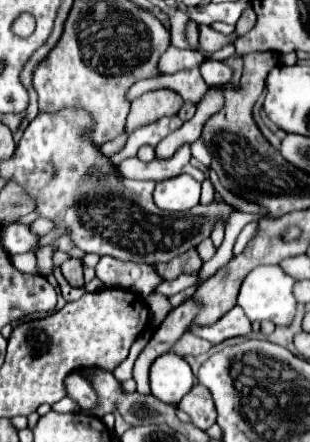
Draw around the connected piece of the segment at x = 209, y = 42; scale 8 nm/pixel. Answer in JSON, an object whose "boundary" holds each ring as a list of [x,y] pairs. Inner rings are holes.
{"boundary":[[[201,25],[201,31],[199,31],[201,49],[205,49],[205,51],[209,51],[209,53],[215,53],[215,51],[223,49],[225,45],[235,45],[237,39],[239,39],[237,33],[223,35],[223,33],[215,31],[213,27],[207,27],[207,25]]]}

